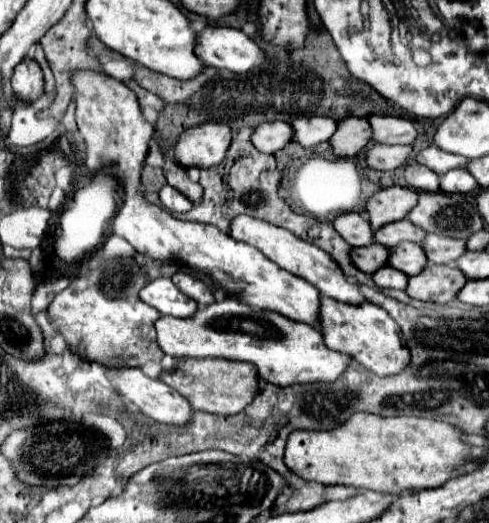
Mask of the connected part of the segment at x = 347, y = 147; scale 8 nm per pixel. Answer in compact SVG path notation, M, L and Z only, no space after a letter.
M350 116L338 122L336 136L330 138L332 150L340 158L356 156L372 140L372 126L366 118Z

